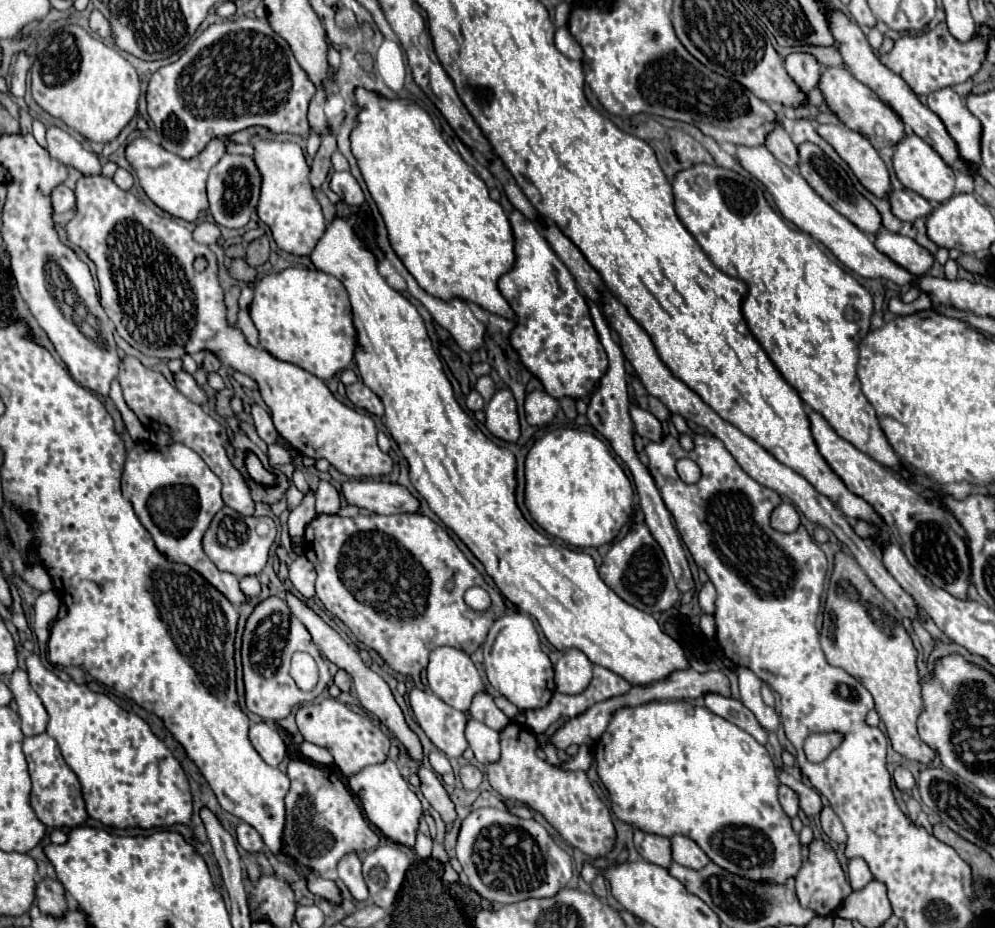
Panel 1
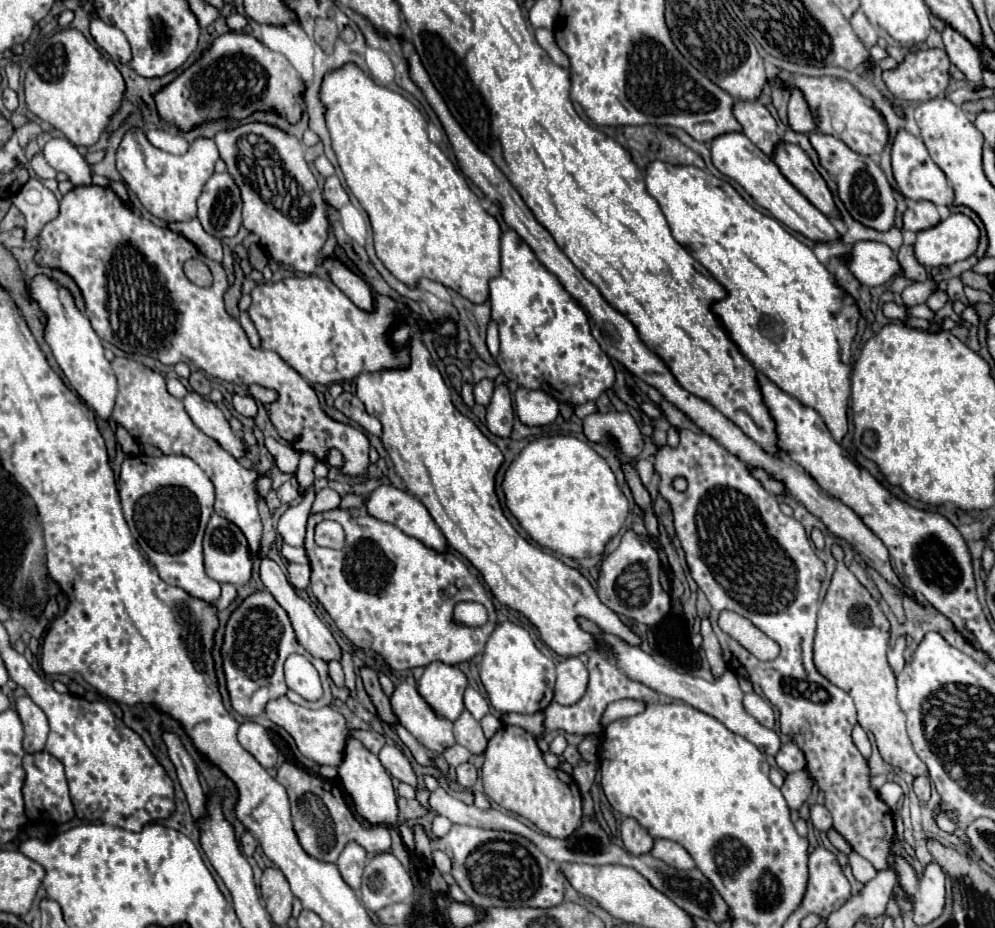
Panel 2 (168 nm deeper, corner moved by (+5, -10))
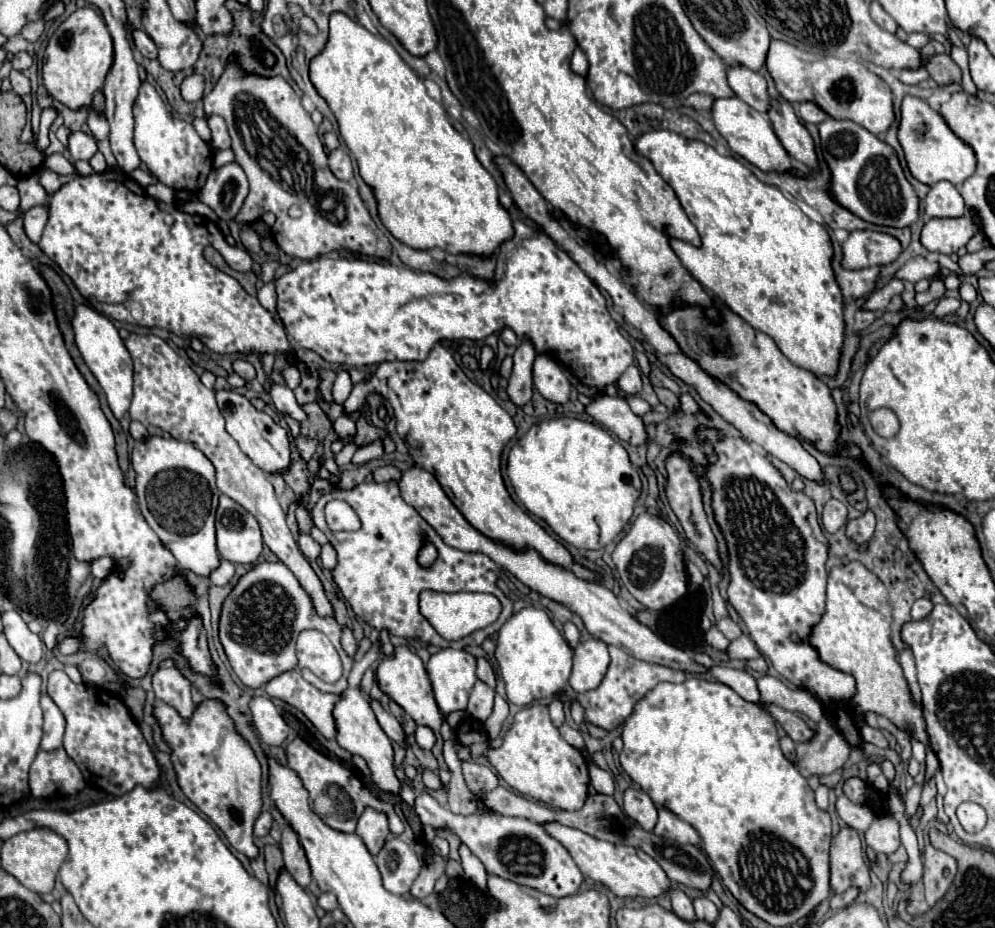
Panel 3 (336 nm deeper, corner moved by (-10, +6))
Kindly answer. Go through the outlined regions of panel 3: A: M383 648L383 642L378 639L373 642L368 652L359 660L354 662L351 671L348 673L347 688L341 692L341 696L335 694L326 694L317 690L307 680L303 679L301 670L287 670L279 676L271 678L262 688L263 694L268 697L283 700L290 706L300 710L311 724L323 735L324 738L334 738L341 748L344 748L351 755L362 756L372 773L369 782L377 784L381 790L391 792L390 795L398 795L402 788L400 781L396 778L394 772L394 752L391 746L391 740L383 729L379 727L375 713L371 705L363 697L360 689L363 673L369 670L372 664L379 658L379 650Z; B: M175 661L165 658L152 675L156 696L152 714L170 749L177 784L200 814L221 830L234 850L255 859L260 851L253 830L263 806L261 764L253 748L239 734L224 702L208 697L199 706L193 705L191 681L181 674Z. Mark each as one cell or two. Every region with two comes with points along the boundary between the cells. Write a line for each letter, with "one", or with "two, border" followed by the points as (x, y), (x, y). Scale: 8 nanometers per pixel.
A: two, border (340, 696), (331, 709), (331, 718), (335, 726), (334, 737)
B: two, border (155, 697), (172, 705), (181, 716), (189, 716), (194, 706)

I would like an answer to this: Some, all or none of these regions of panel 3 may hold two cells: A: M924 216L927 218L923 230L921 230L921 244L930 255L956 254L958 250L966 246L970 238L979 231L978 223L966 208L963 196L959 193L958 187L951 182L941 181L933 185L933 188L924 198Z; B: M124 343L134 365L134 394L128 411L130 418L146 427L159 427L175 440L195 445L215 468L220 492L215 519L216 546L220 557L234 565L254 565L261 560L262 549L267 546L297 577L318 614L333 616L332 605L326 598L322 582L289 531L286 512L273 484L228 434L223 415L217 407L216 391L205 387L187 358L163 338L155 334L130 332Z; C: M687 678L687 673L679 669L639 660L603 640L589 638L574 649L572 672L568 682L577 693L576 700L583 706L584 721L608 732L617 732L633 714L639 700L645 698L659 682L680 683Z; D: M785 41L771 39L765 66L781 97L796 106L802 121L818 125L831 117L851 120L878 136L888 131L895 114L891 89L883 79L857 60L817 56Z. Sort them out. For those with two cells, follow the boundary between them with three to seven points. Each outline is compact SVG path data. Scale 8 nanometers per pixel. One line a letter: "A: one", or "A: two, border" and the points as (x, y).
A: two, border (968, 215), (947, 217), (927, 218)
B: two, border (220, 495), (224, 494), (234, 499), (254, 517), (265, 545)
C: two, border (608, 645), (610, 661), (602, 680), (592, 689), (577, 693)
D: two, border (796, 106), (800, 102), (810, 101), (828, 116)

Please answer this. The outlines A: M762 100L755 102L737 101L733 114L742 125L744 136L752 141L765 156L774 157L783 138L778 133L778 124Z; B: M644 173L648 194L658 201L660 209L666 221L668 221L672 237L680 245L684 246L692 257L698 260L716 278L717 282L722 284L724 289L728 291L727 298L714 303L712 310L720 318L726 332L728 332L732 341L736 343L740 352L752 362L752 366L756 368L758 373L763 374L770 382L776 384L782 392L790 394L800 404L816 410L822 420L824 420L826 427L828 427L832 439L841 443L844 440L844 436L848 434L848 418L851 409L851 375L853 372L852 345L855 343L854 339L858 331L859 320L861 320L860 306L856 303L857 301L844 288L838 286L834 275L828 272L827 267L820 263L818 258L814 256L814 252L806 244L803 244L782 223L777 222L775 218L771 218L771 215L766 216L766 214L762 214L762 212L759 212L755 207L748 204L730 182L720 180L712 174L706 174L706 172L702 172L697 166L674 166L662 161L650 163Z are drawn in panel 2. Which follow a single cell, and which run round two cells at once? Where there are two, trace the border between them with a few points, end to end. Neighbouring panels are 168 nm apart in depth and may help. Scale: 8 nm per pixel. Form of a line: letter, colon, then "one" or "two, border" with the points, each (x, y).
A: one
B: one

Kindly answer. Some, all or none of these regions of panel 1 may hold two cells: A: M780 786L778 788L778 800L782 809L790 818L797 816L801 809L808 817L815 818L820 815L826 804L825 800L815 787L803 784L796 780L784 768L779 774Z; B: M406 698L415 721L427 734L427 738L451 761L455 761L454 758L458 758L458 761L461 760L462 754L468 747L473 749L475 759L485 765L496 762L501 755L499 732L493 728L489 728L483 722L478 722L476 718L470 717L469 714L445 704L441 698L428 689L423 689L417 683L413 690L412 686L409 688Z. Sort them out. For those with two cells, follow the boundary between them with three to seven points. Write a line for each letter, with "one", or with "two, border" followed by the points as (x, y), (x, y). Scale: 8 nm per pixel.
A: two, border (780, 784), (788, 785), (797, 794), (800, 808)
B: two, border (469, 716), (466, 719), (463, 732), (469, 746)

